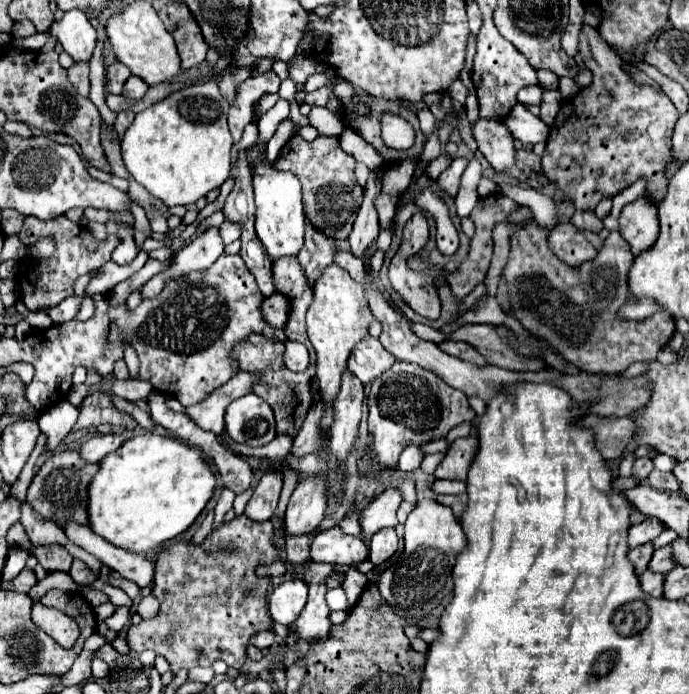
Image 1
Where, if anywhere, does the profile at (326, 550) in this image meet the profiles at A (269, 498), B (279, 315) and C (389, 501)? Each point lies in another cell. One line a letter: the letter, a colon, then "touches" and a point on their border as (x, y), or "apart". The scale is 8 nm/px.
A: apart
B: apart
C: touches (362, 540)

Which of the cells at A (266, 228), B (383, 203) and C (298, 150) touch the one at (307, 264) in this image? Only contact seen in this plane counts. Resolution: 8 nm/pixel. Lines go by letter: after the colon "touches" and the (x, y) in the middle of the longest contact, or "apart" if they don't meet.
A: touches (304, 238)
B: apart
C: touches (320, 231)

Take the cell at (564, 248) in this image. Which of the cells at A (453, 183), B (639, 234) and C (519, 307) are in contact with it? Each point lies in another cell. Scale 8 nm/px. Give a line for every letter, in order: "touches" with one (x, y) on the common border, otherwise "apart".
A: apart
B: apart
C: touches (564, 260)

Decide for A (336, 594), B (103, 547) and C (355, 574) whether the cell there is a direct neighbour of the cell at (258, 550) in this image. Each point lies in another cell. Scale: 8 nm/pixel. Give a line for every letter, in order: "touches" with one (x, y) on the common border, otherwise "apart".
A: apart
B: touches (154, 572)
C: apart

